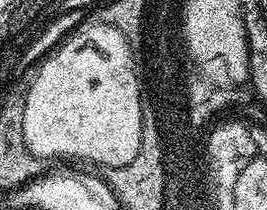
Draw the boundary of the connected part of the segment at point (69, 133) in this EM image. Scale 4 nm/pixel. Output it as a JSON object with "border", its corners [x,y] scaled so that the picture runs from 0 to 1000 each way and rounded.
{"border":[[[348,105],[300,114],[221,224],[146,290],[135,367],[94,433],[94,514],[71,624],[124,738],[165,771],[206,743],[273,743],[285,762],[348,762],[390,800],[472,790],[472,771],[498,762],[532,662],[536,505],[532,362],[513,281],[479,271],[491,243],[472,176],[427,143],[427,124]]]}

